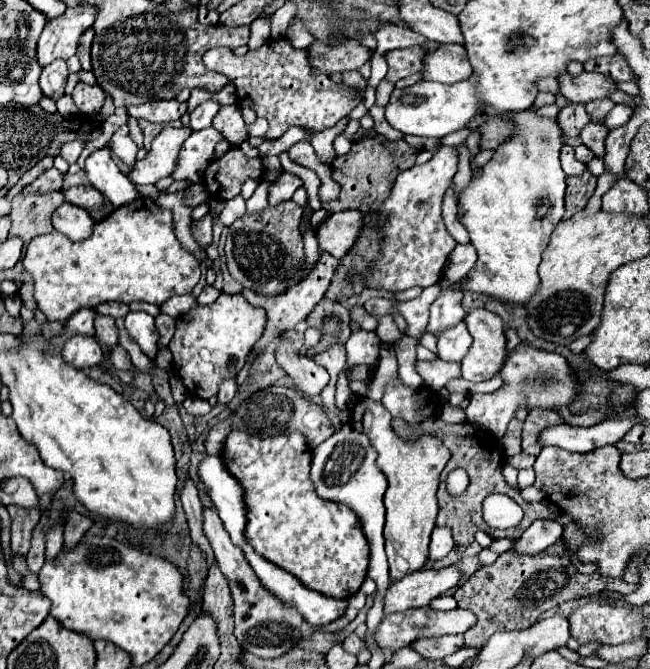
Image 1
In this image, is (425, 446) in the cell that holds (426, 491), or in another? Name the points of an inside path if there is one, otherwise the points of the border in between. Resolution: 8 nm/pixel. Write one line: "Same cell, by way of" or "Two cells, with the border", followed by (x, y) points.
Same cell, by way of (425, 477), (428, 460)

